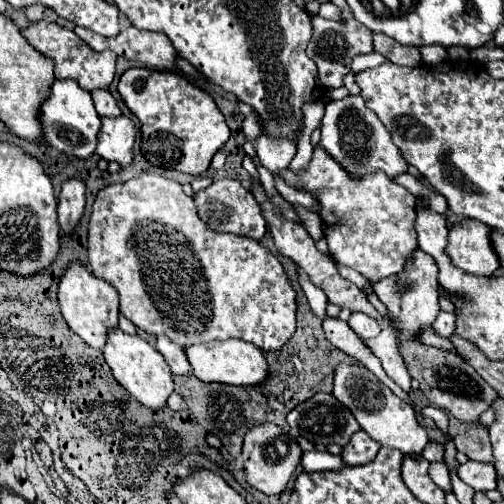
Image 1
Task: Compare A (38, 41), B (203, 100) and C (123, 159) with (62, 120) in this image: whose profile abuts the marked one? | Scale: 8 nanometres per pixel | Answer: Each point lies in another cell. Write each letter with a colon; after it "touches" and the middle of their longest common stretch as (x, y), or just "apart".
A: touches (74, 81)
B: apart
C: touches (99, 135)

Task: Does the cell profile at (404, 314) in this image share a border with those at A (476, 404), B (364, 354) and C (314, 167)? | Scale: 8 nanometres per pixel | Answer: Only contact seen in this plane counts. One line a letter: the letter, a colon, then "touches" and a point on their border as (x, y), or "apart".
A: touches (408, 339)
B: apart
C: touches (397, 272)

